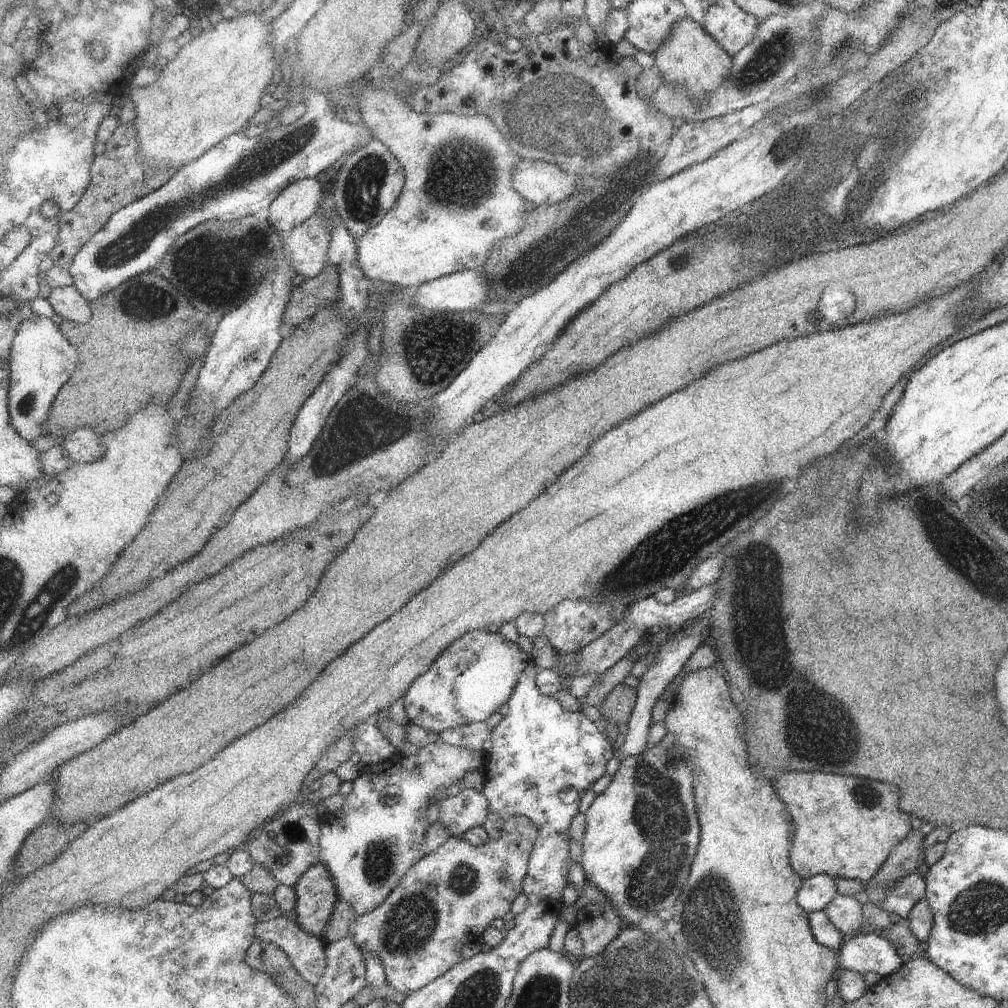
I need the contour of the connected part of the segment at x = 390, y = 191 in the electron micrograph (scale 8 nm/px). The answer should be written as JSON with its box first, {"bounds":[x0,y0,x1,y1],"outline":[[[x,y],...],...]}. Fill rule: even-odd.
{"bounds":[330,138,405,242],"outline":[[[377,138],[347,158],[347,162],[335,177],[330,192],[336,200],[338,214],[356,242],[371,228],[376,227],[394,208],[397,198],[403,192],[405,175],[402,162]]]}

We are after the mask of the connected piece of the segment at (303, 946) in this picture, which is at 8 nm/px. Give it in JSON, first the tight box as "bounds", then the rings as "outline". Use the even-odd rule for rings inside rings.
{"bounds":[256,917,327,985],"outline":[[[279,917],[267,922],[258,923],[256,926],[256,936],[267,944],[273,943],[287,953],[293,968],[310,984],[315,985],[321,982],[325,970],[327,970],[327,954],[325,954],[325,944],[321,937],[305,934],[303,928],[299,928],[297,922],[287,922],[285,918]]]}

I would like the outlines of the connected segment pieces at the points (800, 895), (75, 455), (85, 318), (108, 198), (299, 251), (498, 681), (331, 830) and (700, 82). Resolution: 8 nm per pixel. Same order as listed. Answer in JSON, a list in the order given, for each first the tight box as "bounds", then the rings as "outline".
[{"bounds":[794,875,836,913],"outline":[[[815,875],[808,879],[802,879],[794,902],[806,913],[812,913],[823,911],[831,899],[836,896],[836,886],[833,879],[827,875]]]},{"bounds":[59,427,106,463],"outline":[[[83,427],[66,436],[65,442],[59,442],[75,463],[97,462],[104,457],[106,448],[102,439],[103,434],[98,433],[91,427]]]},{"bounds":[48,284,92,323],"outline":[[[73,284],[51,290],[48,301],[56,314],[68,321],[88,323],[92,320],[92,308],[88,301]]]},{"bounds":[51,120,178,268],"outline":[[[137,120],[130,123],[120,123],[107,140],[104,153],[97,155],[92,166],[91,186],[83,195],[79,204],[73,210],[64,212],[59,217],[59,238],[56,246],[51,249],[51,258],[54,265],[61,268],[71,268],[73,259],[81,252],[92,238],[105,228],[111,217],[125,208],[131,202],[159,190],[165,186],[178,172],[177,167],[155,166],[148,158],[143,156],[141,136],[143,132],[137,128]]]},{"bounds":[287,211,333,278],"outline":[[[318,211],[303,226],[293,229],[287,240],[287,252],[299,274],[315,278],[330,264],[327,252],[331,244],[331,228],[333,226]]]},{"bounds":[403,629,532,733],"outline":[[[475,629],[473,632],[463,635],[445,649],[438,656],[438,660],[431,665],[431,668],[410,686],[403,701],[405,714],[409,718],[409,727],[416,724],[427,729],[427,732],[442,733],[447,729],[489,720],[489,716],[493,716],[503,704],[510,701],[531,660],[532,657],[529,653],[525,653],[517,643],[510,641],[501,632],[494,633]]]},{"bounds":[319,740,485,917],"outline":[[[436,740],[434,743],[430,743],[421,748],[416,755],[405,756],[402,754],[396,754],[389,760],[372,765],[364,765],[361,769],[365,770],[365,772],[361,772],[359,778],[354,780],[353,790],[346,795],[345,806],[343,806],[341,810],[335,812],[326,811],[323,814],[321,818],[322,833],[319,843],[321,848],[320,862],[323,863],[327,867],[327,870],[332,874],[332,879],[334,880],[336,889],[338,890],[339,900],[351,904],[351,906],[355,908],[355,912],[357,912],[358,917],[368,915],[378,906],[381,906],[383,902],[387,900],[387,897],[389,897],[390,894],[398,888],[402,878],[410,872],[411,868],[427,856],[426,852],[422,849],[422,846],[426,841],[426,832],[430,828],[429,820],[427,820],[427,816],[429,816],[429,814],[427,814],[427,810],[429,810],[429,804],[431,804],[431,796],[435,798],[435,794],[437,794],[439,790],[445,790],[447,786],[453,786],[453,784],[461,782],[461,780],[464,780],[464,776],[467,772],[479,771],[481,770],[481,766],[484,768],[484,754],[485,753],[482,749],[477,750],[470,749],[469,747],[450,745],[449,743],[439,743]]]},{"bounds":[654,19,733,105],"outline":[[[693,19],[681,21],[672,32],[671,38],[656,52],[654,64],[663,74],[663,80],[669,85],[684,87],[701,105],[706,100],[706,95],[726,81],[730,76],[733,58],[721,50],[718,43],[708,35],[703,27]]]}]

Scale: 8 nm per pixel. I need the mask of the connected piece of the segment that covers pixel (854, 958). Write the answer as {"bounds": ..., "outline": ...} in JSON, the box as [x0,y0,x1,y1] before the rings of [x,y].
{"bounds":[836,931,904,977],"outline":[[[860,931],[851,938],[844,938],[836,954],[841,970],[861,976],[871,971],[886,977],[898,971],[904,962],[881,932]]]}

